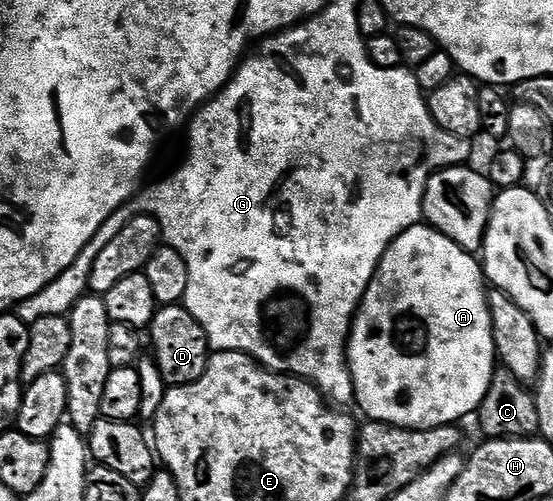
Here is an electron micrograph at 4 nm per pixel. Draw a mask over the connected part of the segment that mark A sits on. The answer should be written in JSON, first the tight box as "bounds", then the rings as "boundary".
{"bounds":[347,225,497,431],"boundary":[[[416,225],[405,229],[387,246],[387,252],[381,257],[375,278],[367,287],[363,299],[359,302],[359,311],[351,323],[351,336],[347,338],[347,367],[351,370],[351,380],[355,386],[355,403],[367,414],[368,420],[377,423],[388,423],[394,427],[408,427],[414,431],[428,431],[434,427],[450,427],[458,424],[458,419],[466,415],[474,416],[479,410],[485,393],[497,370],[497,356],[493,341],[493,325],[487,304],[488,288],[480,260],[472,252],[461,249],[449,237],[441,234],[436,227]]]}

